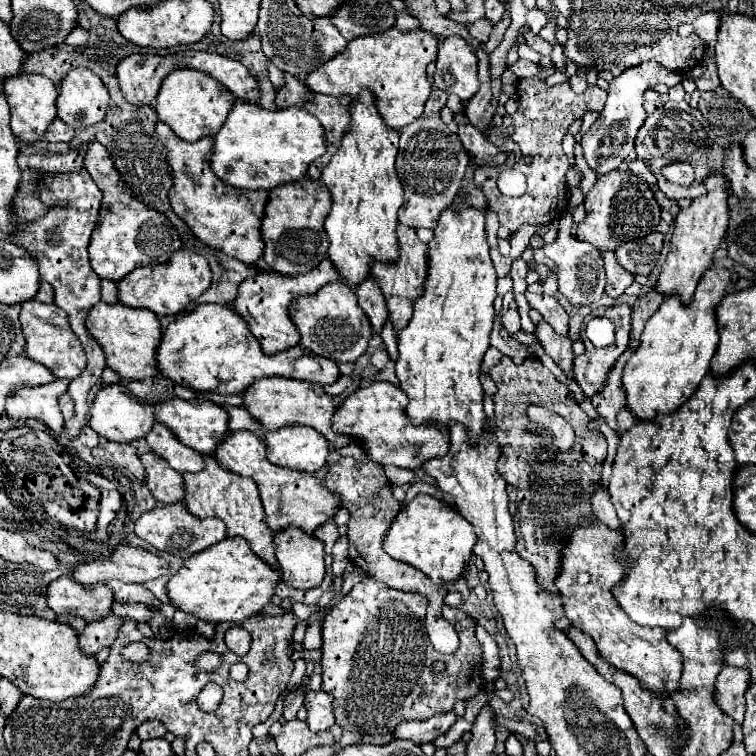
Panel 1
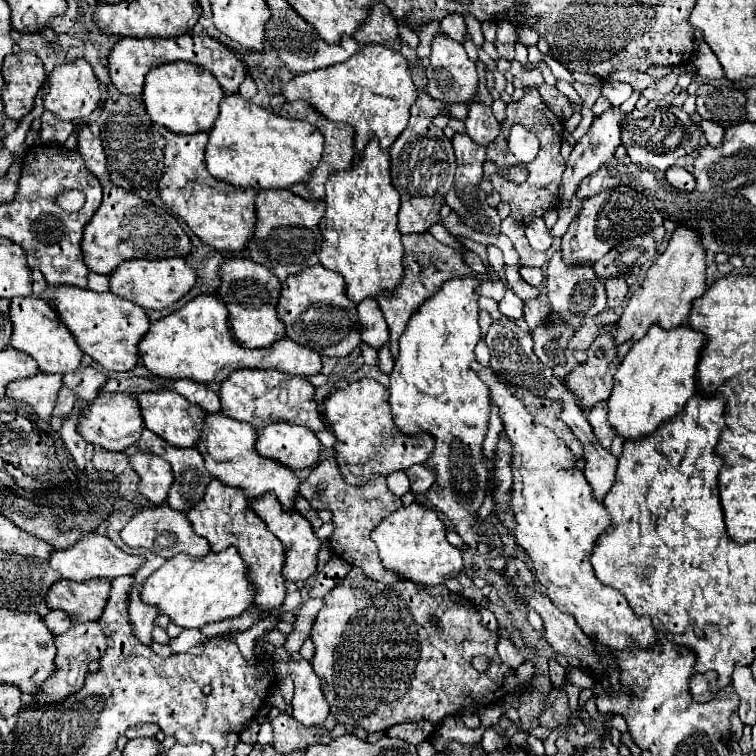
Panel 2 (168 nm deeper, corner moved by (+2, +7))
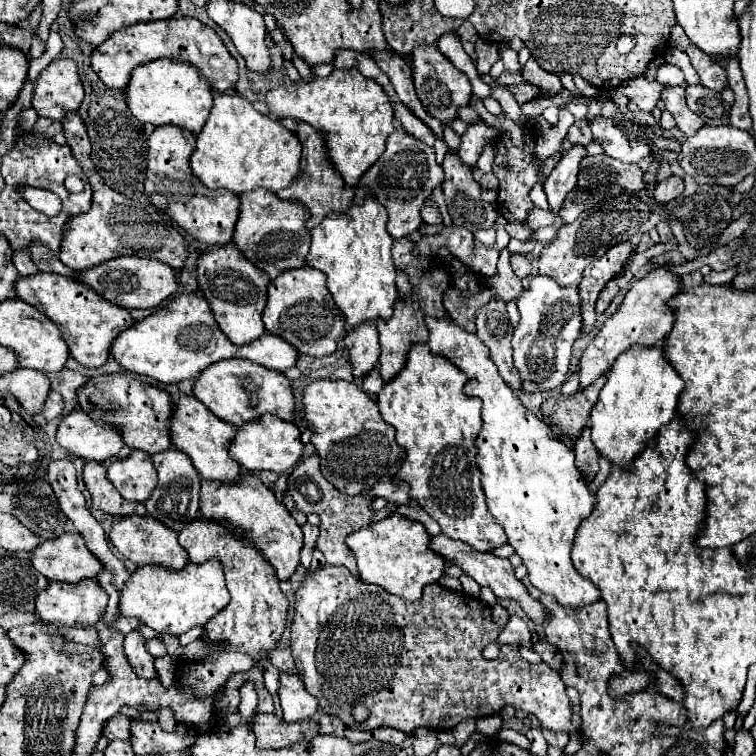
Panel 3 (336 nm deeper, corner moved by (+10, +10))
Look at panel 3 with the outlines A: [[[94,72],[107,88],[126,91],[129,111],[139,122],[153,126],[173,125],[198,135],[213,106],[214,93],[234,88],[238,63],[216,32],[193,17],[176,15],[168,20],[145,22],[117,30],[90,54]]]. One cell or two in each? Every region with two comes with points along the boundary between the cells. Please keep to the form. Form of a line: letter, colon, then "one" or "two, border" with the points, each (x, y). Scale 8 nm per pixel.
A: two, border (125, 89), (130, 74), (141, 63), (168, 57), (190, 63), (206, 79), (214, 92)

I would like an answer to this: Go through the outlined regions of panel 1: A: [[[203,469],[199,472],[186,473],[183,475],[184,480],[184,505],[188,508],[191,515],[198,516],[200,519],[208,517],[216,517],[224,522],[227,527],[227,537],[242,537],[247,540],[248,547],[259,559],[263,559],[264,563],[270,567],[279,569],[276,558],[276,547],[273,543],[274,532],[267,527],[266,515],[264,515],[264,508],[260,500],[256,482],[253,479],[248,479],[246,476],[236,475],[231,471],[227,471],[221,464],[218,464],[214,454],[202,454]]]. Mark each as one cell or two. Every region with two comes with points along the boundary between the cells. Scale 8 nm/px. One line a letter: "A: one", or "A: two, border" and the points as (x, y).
A: one

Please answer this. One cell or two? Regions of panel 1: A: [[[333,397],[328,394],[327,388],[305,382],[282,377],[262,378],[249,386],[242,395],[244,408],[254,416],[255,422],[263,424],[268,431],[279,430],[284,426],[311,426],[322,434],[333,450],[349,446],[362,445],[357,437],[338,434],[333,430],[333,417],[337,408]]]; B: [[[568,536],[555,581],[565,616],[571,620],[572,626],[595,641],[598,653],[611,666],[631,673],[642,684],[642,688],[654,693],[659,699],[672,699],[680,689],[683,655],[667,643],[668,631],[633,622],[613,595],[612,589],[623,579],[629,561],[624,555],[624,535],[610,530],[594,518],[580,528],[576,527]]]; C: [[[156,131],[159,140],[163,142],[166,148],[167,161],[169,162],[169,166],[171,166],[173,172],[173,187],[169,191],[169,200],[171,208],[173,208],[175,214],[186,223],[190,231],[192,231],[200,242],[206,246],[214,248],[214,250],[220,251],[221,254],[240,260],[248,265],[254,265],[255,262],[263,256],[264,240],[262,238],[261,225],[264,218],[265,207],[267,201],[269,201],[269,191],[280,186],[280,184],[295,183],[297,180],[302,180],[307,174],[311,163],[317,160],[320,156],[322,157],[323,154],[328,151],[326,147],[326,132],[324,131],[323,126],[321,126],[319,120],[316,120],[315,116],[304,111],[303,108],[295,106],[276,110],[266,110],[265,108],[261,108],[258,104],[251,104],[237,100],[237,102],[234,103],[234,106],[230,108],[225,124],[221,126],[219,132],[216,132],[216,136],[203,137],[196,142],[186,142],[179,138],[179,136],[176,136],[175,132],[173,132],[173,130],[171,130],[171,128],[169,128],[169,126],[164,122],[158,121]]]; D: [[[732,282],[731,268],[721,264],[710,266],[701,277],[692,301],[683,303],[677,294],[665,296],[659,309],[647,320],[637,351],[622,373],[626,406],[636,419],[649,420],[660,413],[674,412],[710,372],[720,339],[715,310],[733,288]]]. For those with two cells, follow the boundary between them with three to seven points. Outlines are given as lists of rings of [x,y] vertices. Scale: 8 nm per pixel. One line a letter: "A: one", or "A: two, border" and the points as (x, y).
A: one
B: one
C: two, border (214, 137), (210, 154), (210, 168), (233, 187), (268, 191)
D: one

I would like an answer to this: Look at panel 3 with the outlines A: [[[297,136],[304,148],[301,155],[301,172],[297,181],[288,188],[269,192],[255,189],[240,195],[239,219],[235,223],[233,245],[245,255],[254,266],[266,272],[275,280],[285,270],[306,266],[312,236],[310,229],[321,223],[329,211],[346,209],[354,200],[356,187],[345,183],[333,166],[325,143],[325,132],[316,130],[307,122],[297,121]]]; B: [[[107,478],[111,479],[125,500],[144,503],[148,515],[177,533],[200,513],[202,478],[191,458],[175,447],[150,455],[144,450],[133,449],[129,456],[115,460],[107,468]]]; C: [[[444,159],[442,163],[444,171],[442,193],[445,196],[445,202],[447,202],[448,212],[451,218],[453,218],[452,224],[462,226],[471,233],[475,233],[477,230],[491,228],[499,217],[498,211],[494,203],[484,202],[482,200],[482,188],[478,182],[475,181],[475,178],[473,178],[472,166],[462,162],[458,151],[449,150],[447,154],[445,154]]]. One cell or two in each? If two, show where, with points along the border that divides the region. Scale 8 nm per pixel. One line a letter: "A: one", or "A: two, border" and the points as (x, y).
A: two, border (276, 193), (283, 199), (299, 201), (308, 210), (309, 216), (306, 226), (309, 229)
B: two, border (150, 455), (149, 459), (157, 473), (157, 482), (145, 502)
C: one

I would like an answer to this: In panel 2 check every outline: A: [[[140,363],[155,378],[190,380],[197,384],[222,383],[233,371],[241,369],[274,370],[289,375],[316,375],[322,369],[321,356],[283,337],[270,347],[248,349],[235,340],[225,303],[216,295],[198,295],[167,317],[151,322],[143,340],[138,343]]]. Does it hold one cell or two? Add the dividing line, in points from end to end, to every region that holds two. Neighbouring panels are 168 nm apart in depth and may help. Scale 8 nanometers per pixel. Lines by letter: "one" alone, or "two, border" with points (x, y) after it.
A: one

